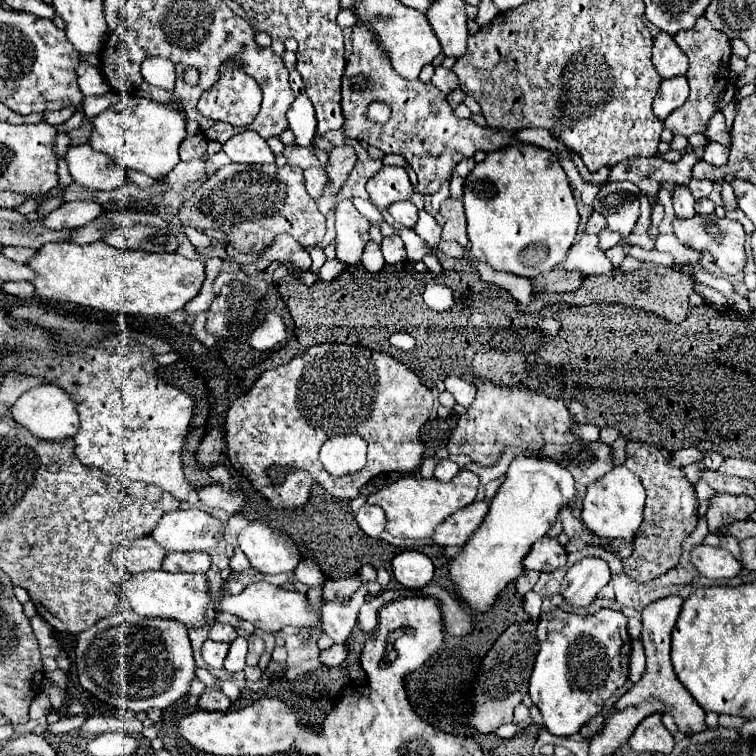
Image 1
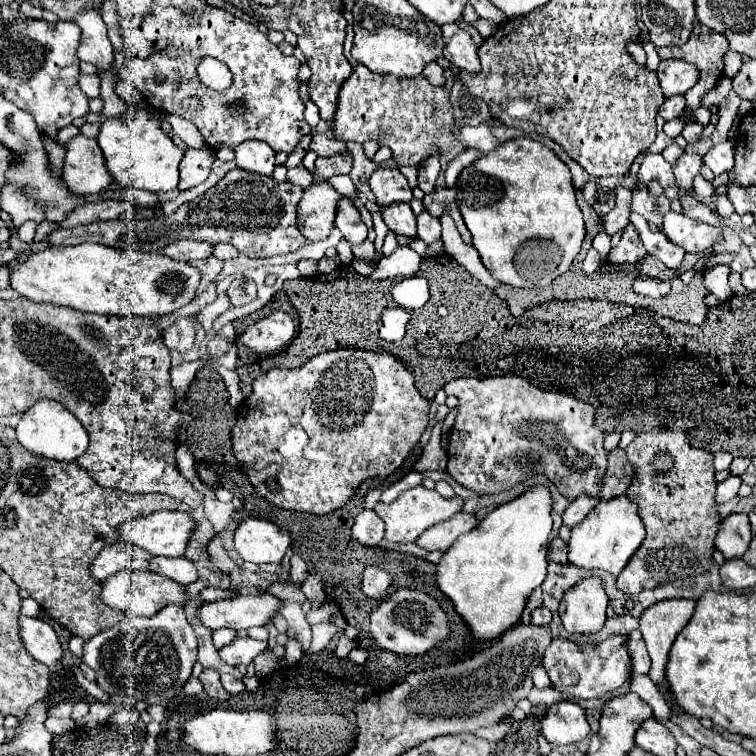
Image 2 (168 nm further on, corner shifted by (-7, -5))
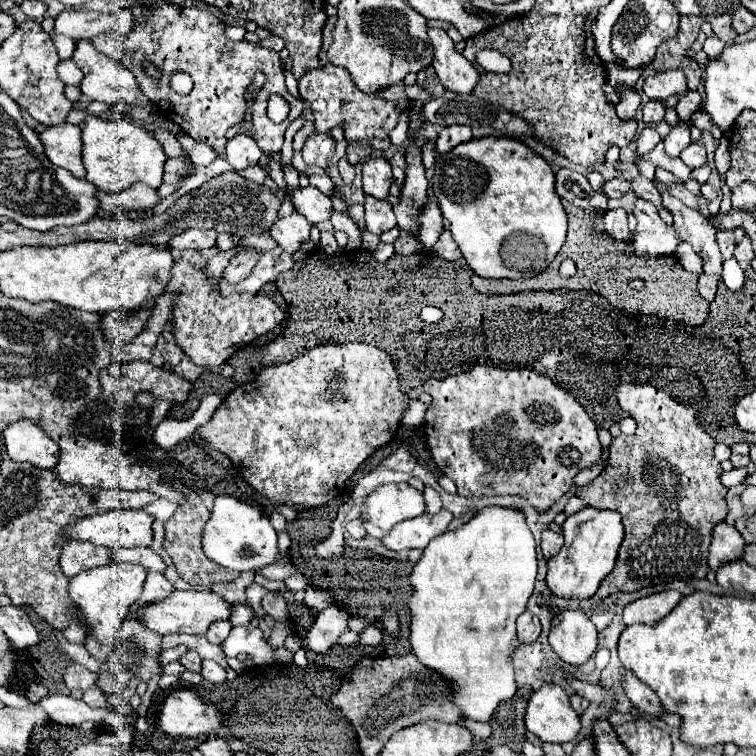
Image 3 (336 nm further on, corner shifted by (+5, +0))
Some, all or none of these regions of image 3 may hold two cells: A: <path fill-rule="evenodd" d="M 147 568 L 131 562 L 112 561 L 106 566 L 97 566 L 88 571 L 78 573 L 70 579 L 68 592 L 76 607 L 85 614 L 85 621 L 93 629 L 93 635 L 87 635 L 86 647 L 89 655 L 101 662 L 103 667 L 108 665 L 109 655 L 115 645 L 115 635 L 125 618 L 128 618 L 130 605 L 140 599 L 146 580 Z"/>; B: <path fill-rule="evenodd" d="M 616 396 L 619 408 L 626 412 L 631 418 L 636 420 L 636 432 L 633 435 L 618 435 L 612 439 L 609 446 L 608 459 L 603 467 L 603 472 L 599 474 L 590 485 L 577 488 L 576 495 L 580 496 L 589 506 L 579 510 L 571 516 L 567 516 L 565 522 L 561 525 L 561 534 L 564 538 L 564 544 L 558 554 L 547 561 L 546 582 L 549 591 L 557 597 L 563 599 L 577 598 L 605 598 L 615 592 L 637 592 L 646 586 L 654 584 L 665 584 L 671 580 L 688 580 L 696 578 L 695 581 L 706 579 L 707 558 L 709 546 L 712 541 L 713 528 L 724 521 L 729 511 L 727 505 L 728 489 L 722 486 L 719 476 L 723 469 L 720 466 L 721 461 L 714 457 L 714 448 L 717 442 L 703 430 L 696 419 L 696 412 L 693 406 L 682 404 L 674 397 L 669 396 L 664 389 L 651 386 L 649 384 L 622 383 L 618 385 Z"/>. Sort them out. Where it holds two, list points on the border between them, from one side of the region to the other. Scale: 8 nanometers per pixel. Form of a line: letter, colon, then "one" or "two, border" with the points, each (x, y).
A: one
B: two, border (589, 506), (617, 511), (624, 531), (613, 567), (601, 580), (594, 593), (595, 597)

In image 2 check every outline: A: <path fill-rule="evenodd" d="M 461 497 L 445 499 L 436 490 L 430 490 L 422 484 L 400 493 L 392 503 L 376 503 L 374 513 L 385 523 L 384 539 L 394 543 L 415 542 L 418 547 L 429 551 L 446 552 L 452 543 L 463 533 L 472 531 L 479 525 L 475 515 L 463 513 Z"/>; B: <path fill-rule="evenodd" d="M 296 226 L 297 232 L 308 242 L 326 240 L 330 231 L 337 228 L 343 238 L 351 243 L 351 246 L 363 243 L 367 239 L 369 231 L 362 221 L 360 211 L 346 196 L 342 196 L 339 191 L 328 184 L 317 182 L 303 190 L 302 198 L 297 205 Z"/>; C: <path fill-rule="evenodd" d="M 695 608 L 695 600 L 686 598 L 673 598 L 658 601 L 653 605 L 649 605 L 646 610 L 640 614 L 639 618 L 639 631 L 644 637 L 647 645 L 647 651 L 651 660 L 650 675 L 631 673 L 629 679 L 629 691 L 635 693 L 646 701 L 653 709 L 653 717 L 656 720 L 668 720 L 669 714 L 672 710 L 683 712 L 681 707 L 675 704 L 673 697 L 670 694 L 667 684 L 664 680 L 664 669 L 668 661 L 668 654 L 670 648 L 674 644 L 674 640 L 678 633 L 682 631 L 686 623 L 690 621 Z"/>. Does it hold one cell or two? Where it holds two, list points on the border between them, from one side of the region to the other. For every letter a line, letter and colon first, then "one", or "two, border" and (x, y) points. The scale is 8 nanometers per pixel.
A: two, border (461, 512), (456, 512), (440, 522), (431, 524), (416, 537), (415, 541)
B: two, border (342, 197), (335, 205), (335, 215), (333, 218), (333, 225), (335, 227)
C: two, border (650, 675), (652, 682), (671, 710)

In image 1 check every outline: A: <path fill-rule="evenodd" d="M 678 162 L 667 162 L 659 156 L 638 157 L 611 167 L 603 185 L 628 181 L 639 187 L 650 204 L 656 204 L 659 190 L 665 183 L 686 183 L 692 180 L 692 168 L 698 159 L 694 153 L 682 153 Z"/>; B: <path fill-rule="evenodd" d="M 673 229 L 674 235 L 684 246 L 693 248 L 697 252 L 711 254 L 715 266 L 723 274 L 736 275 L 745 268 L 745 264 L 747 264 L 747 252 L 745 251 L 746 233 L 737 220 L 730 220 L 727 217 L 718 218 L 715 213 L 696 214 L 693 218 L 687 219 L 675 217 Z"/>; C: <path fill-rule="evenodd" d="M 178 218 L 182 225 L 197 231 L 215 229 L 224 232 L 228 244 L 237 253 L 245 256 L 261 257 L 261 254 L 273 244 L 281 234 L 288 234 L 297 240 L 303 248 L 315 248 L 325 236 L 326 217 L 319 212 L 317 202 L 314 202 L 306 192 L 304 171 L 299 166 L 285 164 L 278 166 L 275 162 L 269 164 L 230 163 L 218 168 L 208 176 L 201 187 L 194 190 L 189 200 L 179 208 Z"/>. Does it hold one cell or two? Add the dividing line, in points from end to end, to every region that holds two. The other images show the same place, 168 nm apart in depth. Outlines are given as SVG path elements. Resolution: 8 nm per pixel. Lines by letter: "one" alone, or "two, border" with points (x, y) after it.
A: one
B: one
C: one

